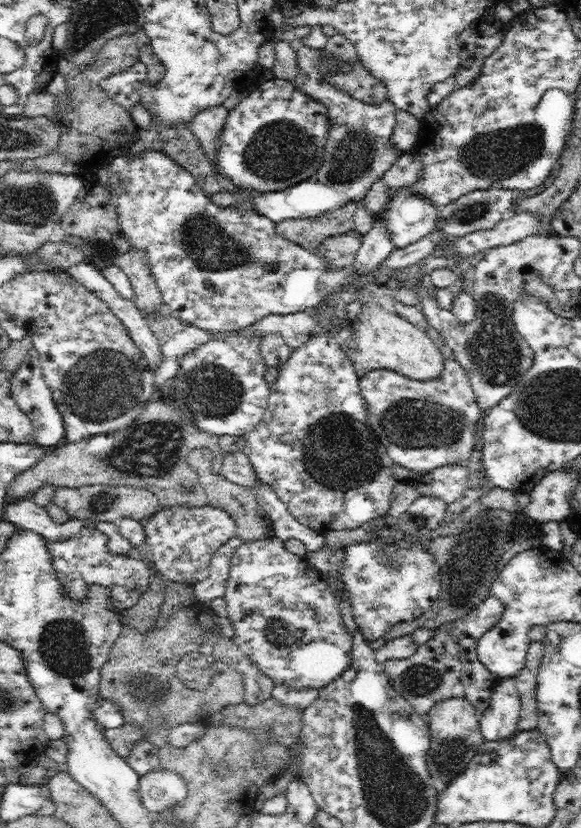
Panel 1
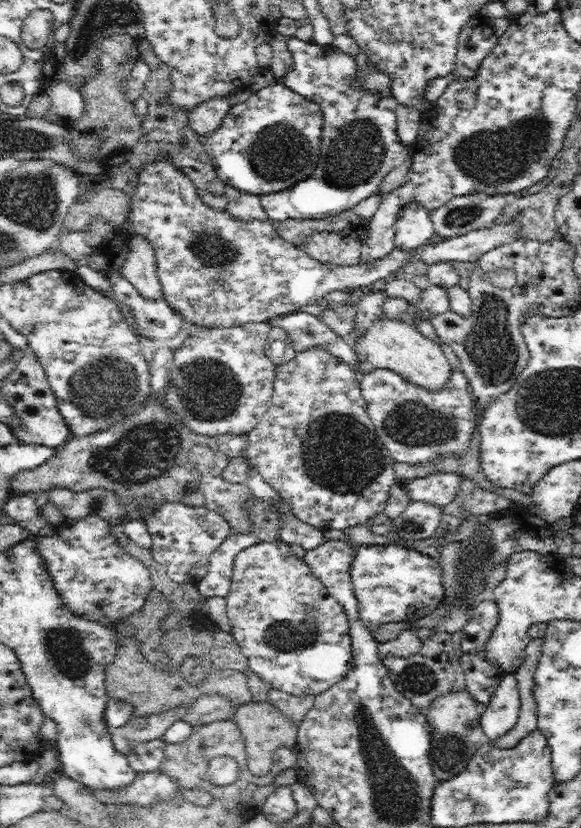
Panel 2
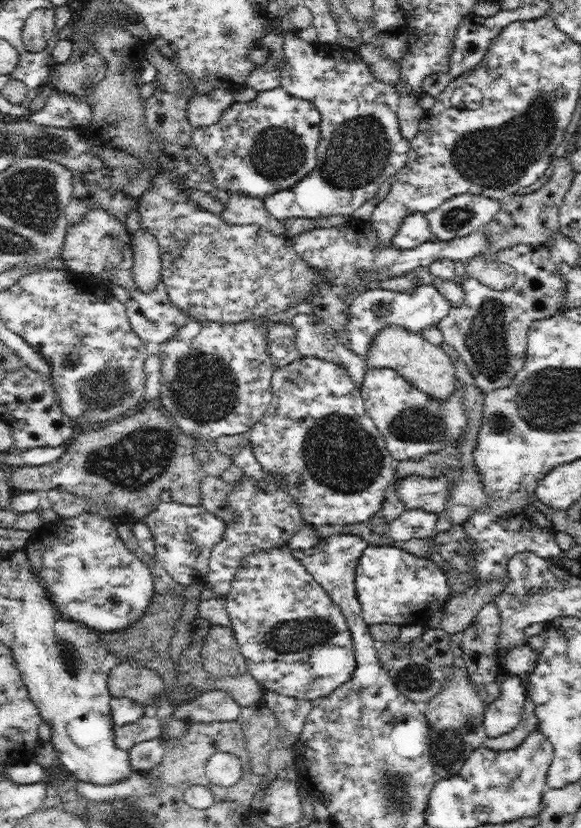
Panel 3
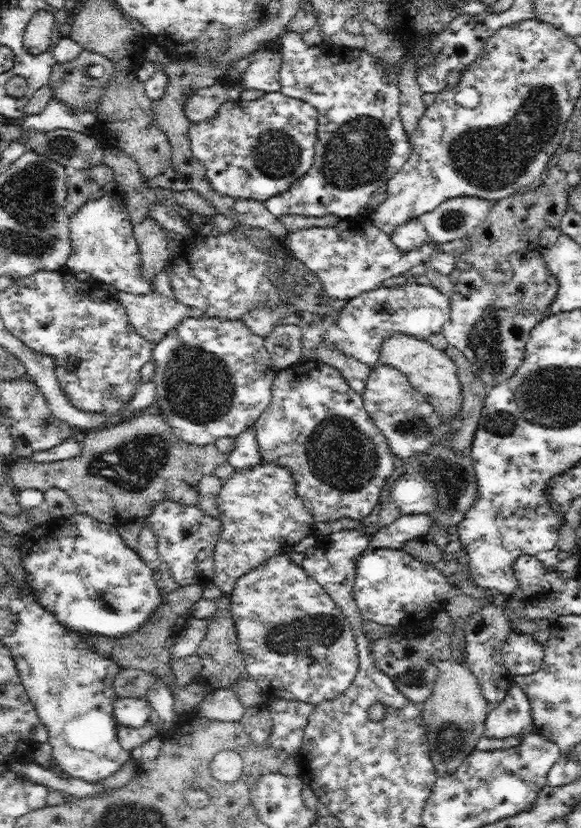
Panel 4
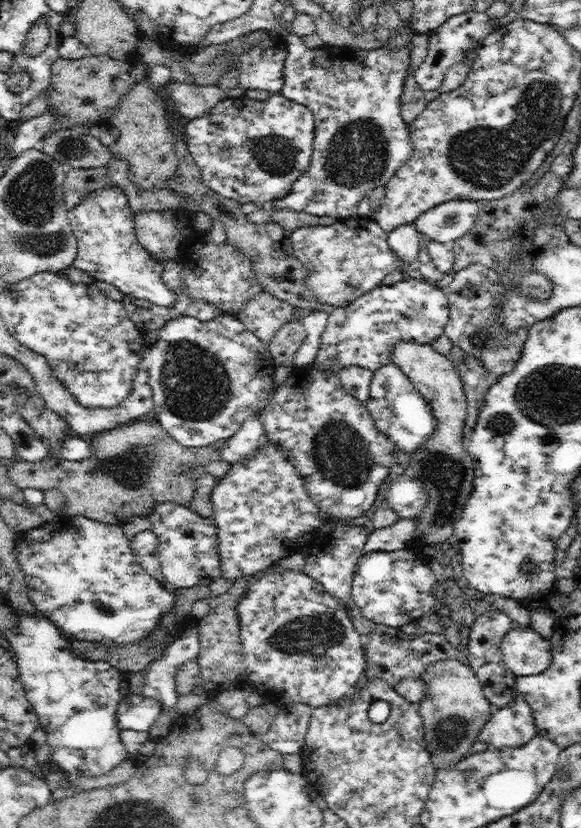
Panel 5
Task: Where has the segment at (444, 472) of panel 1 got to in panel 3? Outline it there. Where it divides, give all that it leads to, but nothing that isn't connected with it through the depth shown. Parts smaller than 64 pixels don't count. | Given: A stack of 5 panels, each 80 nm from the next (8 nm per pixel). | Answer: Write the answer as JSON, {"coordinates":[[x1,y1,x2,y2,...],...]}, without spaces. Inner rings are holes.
{"coordinates":[[412,474,408,478,397,480,395,489,405,508,421,508,426,512,440,513,445,510,450,481,440,477,424,477]]}

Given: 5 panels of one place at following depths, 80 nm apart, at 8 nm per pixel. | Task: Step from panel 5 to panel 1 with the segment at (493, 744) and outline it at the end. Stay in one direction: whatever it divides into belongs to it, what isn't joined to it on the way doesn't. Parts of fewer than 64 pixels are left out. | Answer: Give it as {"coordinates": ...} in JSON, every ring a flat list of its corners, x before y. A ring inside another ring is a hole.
{"coordinates":[[514,678,501,680,488,708,480,712,479,727,484,740,513,736,520,718,521,698]]}

